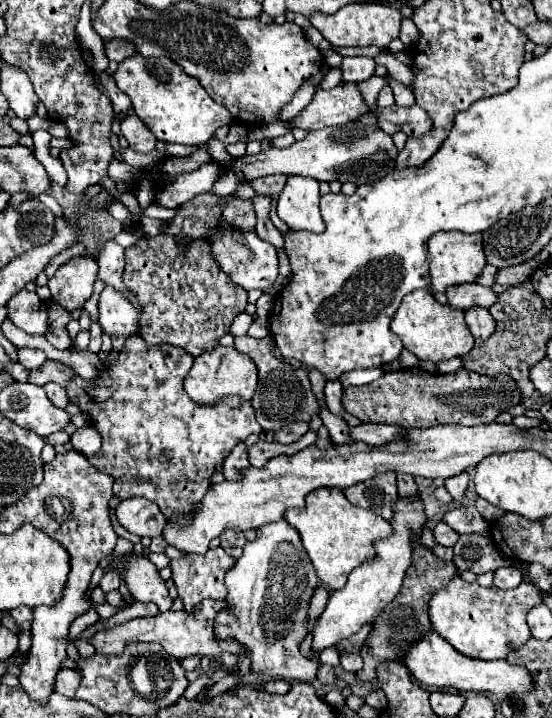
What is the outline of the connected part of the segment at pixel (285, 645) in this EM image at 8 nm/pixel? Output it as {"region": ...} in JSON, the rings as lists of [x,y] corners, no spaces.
{"region":[[[286,521],[268,523],[258,529],[258,539],[244,545],[242,557],[226,573],[228,605],[230,613],[216,617],[216,637],[234,637],[248,649],[254,673],[266,673],[272,679],[288,681],[314,681],[320,664],[340,664],[336,647],[321,652],[320,660],[304,657],[298,649],[306,635],[306,611],[308,601],[320,579],[300,543],[300,535]]]}

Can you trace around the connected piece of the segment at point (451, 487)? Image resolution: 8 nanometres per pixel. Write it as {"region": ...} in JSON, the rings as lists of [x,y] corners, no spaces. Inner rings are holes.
{"region":[[[460,473],[460,475],[454,475],[452,479],[446,479],[446,489],[448,493],[454,497],[454,501],[462,503],[464,501],[464,493],[466,493],[466,487],[468,487],[468,473]]]}

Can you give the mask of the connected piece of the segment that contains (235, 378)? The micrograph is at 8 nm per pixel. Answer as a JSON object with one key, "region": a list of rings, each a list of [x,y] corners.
{"region":[[[216,345],[212,351],[204,351],[194,359],[192,369],[184,377],[184,389],[186,393],[200,405],[214,403],[224,395],[240,395],[244,399],[252,399],[258,383],[258,371],[256,365],[248,359],[248,355],[236,351],[234,347],[222,347]]]}

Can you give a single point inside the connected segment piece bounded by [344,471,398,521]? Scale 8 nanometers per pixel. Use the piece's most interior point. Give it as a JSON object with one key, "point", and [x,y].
{"point":[377,495]}

